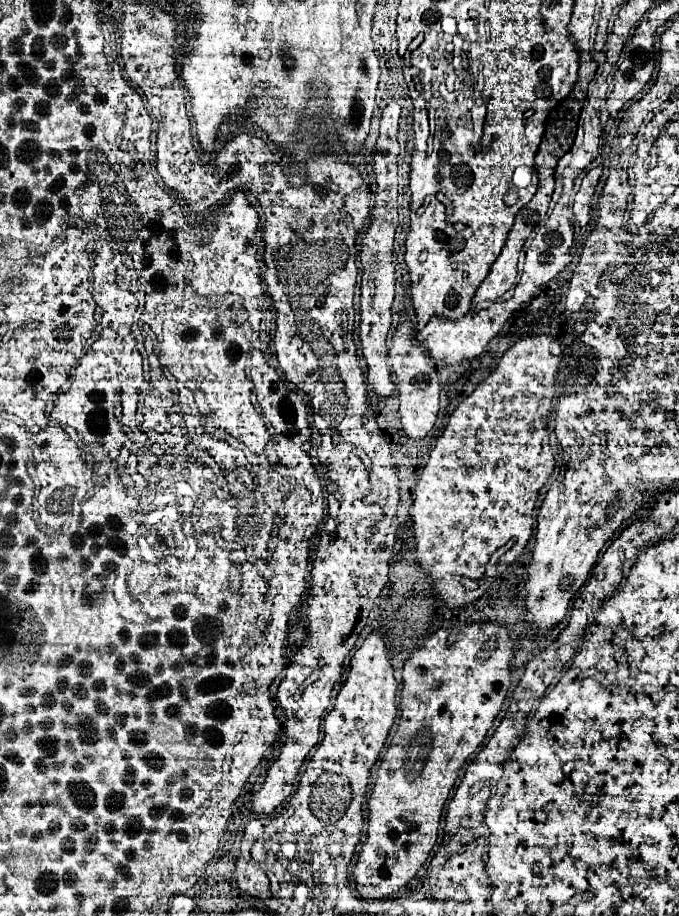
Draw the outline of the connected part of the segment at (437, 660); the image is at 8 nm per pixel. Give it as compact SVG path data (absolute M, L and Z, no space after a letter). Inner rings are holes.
M484 622L434 632L430 640L404 664L400 692L400 724L376 770L376 780L368 796L368 838L360 850L352 874L360 898L382 900L392 896L394 892L402 890L428 860L438 840L442 810L450 796L450 790L458 780L458 772L470 758L470 754L474 754L486 738L508 694L508 668L512 654L514 644L510 640L508 628Z

